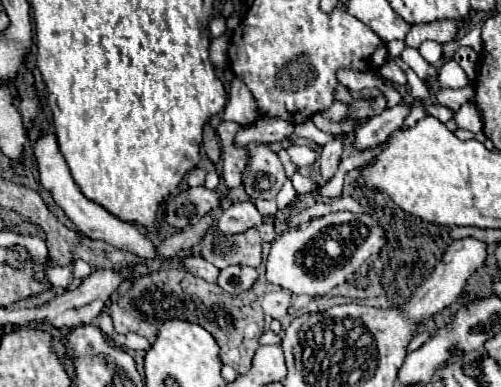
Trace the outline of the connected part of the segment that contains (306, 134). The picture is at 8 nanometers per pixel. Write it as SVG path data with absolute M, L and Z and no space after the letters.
M309 119L301 124L295 125L294 132L287 138L289 141L298 138L307 138L319 146L324 146L326 143L332 141L335 135L322 132Z

